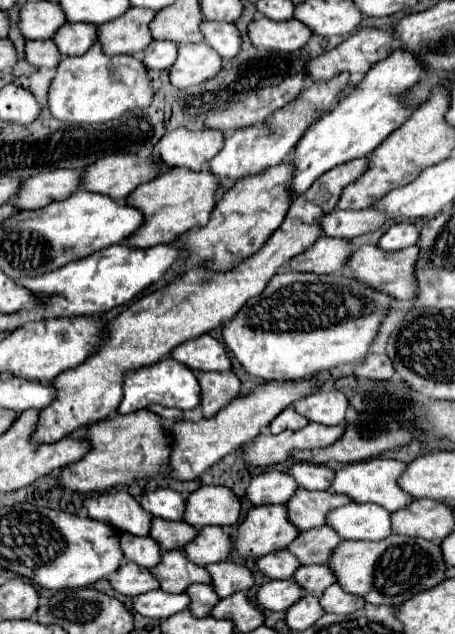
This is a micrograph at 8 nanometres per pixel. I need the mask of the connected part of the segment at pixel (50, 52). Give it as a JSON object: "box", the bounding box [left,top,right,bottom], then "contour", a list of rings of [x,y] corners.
{"box":[24,39,60,67],"contour":[[[52,39],[46,41],[26,41],[24,59],[34,67],[56,67],[60,61],[60,53]]]}

